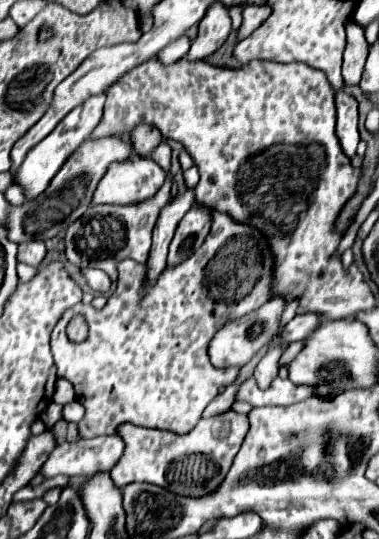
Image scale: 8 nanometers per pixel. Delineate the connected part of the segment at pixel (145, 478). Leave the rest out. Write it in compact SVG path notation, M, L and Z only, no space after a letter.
M234 410L222 412L208 420L200 418L188 434L174 434L170 430L142 428L124 422L118 426L118 434L124 440L124 454L110 470L110 474L118 488L126 486L128 482L152 482L156 486L172 490L174 494L200 498L220 486L220 482L228 474L232 458L242 446L246 432L248 416Z

